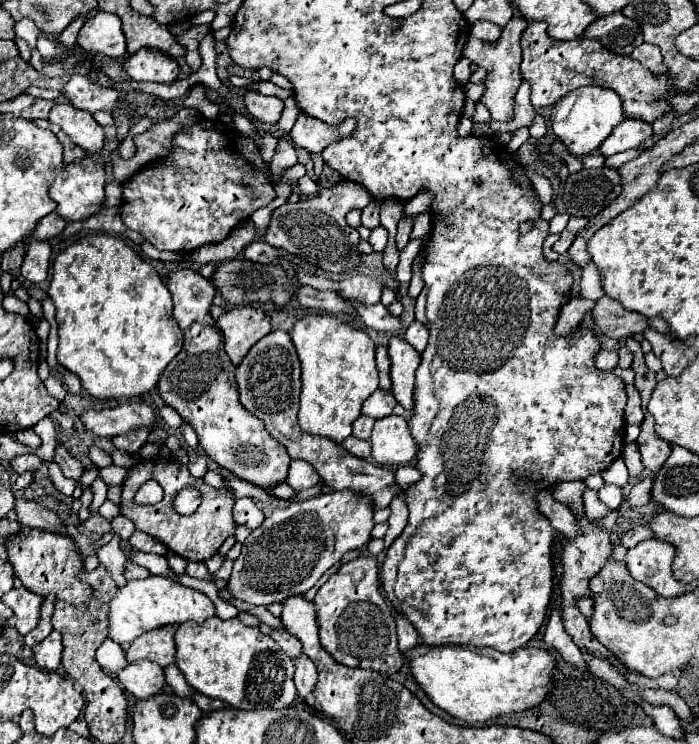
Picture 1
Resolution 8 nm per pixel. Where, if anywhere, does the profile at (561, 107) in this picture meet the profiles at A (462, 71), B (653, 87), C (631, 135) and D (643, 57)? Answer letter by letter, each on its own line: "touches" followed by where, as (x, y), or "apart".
A: apart
B: touches (595, 85)
C: touches (610, 133)
D: apart

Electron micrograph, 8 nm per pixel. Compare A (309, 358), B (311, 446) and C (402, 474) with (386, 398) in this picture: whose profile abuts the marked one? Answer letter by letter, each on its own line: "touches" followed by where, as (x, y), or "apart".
A: touches (366, 399)
B: apart
C: apart

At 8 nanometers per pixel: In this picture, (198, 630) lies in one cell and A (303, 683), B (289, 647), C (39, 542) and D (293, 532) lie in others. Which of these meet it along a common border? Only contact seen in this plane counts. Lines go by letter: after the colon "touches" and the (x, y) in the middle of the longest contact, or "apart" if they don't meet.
A: touches (293, 678)
B: touches (280, 647)
C: apart
D: apart

